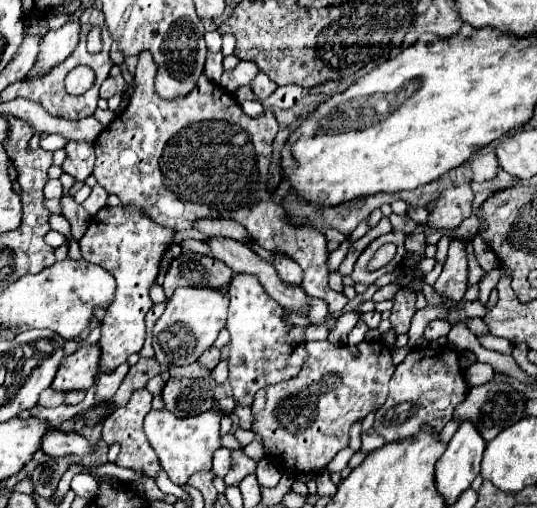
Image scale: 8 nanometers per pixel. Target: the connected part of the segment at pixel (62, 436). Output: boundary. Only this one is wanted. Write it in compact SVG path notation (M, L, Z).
M48 431L48 435L42 439L42 449L46 455L94 455L96 447L90 445L86 437L80 433L64 433L64 431Z

